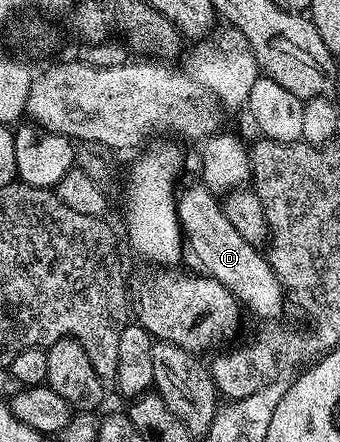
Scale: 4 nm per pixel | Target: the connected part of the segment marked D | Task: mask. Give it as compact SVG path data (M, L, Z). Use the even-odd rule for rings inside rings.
M196 181L188 188L179 192L176 200L176 212L180 218L180 227L184 232L187 250L192 251L194 258L200 262L199 270L205 275L209 275L214 281L218 281L222 285L226 285L226 289L230 289L230 293L234 293L234 297L240 300L245 308L248 307L257 315L258 318L264 319L260 321L276 321L280 314L284 311L284 303L286 304L286 296L284 294L284 286L278 281L276 271L273 270L272 264L268 262L263 254L258 252L257 244L245 241L238 234L238 229L234 229L234 225L230 225L230 220L226 218L221 200L212 194L212 190L206 186L203 181Z

